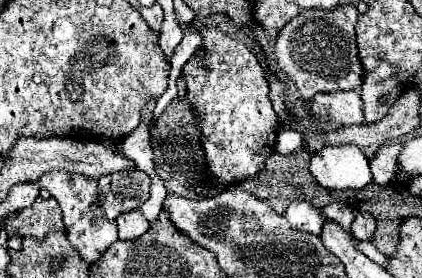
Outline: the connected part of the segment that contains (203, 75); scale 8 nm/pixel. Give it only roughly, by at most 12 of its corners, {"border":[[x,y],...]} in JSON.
{"border":[[215,26],[183,66],[209,190],[253,178],[277,114],[255,54]]}

